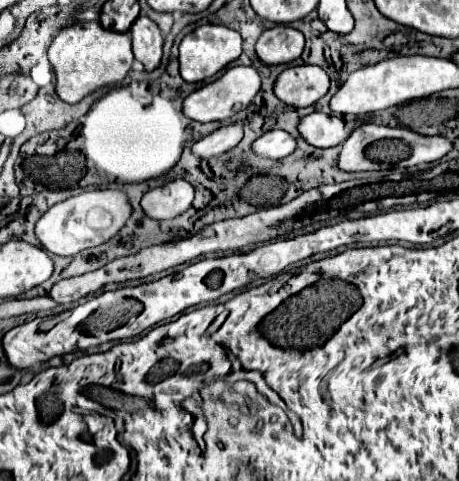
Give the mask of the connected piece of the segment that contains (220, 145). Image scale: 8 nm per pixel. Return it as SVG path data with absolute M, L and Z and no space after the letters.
M232 123L226 127L220 127L216 131L212 131L210 135L202 137L200 141L196 141L192 145L192 155L196 155L198 159L210 159L216 155L224 155L228 151L232 151L244 137L244 123Z

